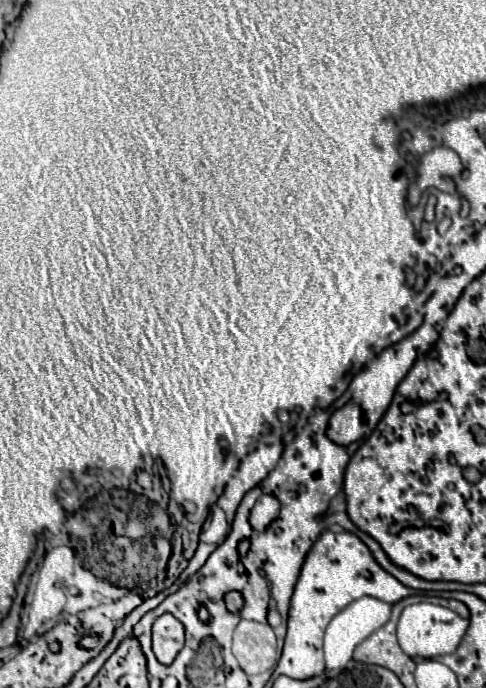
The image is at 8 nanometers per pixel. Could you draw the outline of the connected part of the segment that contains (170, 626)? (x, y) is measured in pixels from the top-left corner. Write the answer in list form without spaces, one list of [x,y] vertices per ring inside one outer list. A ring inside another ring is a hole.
[[[162,614],[152,626],[152,650],[156,654],[156,660],[164,666],[170,666],[182,646],[184,626],[172,614]]]

